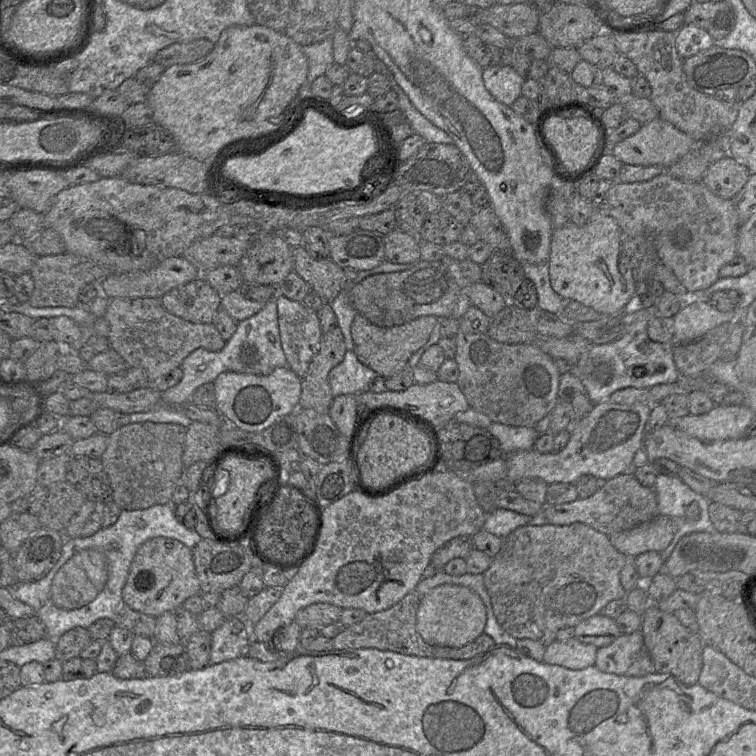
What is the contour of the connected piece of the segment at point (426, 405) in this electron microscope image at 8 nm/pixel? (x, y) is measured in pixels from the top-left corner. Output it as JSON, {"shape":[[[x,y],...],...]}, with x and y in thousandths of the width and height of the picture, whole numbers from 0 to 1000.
{"shape":[[[577,503],[565,508],[548,507],[533,517],[511,516],[508,519],[495,520],[485,516],[471,524],[472,536],[474,533],[481,533],[488,538],[483,542],[484,545],[496,544],[503,540],[530,540],[562,552],[579,563],[593,560],[601,554],[604,546],[612,545],[620,540],[620,534],[606,508],[583,503]]]}

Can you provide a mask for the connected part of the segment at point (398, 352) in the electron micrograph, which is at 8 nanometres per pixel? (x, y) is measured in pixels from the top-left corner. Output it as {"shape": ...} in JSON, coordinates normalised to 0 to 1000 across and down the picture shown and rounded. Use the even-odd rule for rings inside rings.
{"shape":[[[471,415],[464,427],[468,466],[474,475],[500,497],[515,500],[540,487],[540,478],[566,451],[579,421],[557,418],[530,430],[503,433],[478,415]]]}

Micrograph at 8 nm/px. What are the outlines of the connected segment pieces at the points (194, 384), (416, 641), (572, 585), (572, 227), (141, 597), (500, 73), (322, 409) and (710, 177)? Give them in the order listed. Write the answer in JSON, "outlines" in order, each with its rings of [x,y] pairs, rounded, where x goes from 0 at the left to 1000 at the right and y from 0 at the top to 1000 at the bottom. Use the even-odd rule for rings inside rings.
{"outlines":[[[[365,396],[356,397],[337,417],[313,426],[313,435],[308,444],[299,451],[290,464],[262,460],[251,467],[238,483],[242,499],[235,508],[214,519],[214,538],[197,545],[164,548],[161,562],[183,558],[230,560],[243,565],[254,557],[242,546],[234,544],[241,534],[251,533],[257,517],[269,508],[282,507],[295,492],[308,491],[337,496],[354,496],[368,485],[381,485],[373,462]]],[[[545,782],[519,803],[503,810],[484,812],[476,823],[458,829],[439,845],[440,858],[496,857],[536,866],[612,873],[642,864],[656,853],[653,847],[642,837],[608,857],[575,854],[563,851],[550,832],[550,813],[556,792],[554,786],[550,782]]],[[[697,693],[665,712],[661,729],[639,758],[640,774],[652,812],[665,833],[684,847],[702,845],[724,854],[735,847],[741,832],[761,829],[769,821],[794,812],[807,795],[828,788],[829,783],[820,771],[820,757],[831,741],[835,739],[819,730],[802,706],[775,693]]],[[[788,276],[779,294],[772,299],[763,299],[757,294],[751,294],[743,302],[733,304],[725,344],[731,384],[746,397],[762,397],[784,407],[795,418],[821,419],[820,413],[840,392],[839,386],[831,384],[831,374],[828,374],[817,354],[824,313],[816,294],[791,276]]],[[[204,710],[183,725],[161,791],[164,799],[173,806],[209,817],[218,810],[239,803],[245,794],[261,786],[265,786],[265,772],[254,739],[254,726],[231,713]]],[[[649,86],[638,94],[644,120],[660,135],[676,140],[688,127],[694,102],[677,87]]],[[[447,431],[426,442],[421,464],[398,500],[394,541],[435,548],[442,526],[435,509],[435,492],[454,476],[458,464],[454,440]]],[[[967,206],[942,214],[929,241],[948,259],[970,263],[987,243],[992,229],[989,222]]]]}

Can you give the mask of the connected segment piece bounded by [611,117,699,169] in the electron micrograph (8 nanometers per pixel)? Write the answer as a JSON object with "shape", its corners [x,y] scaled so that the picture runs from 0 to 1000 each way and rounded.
{"shape":[[[869,155],[862,160],[849,164],[847,171],[837,179],[817,188],[811,194],[808,202],[824,217],[870,218],[882,224],[918,197],[923,189],[886,161]]]}

